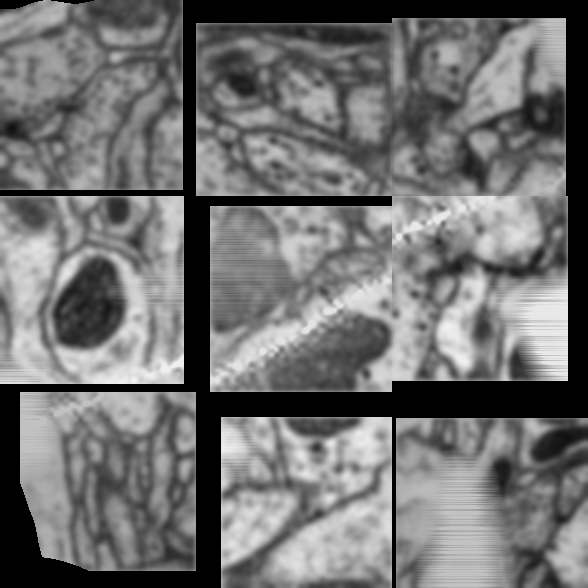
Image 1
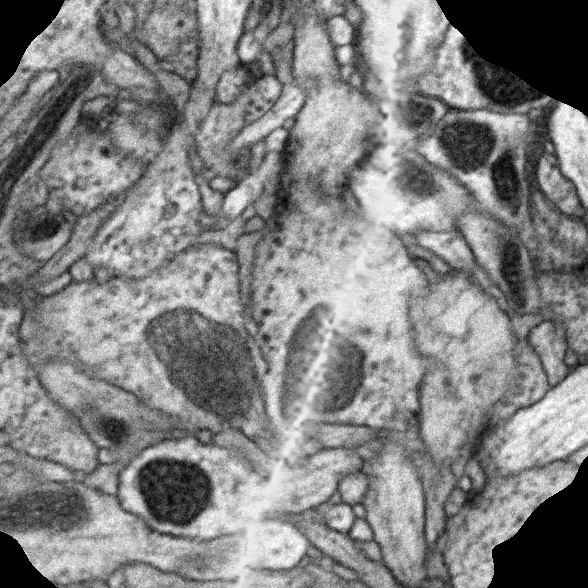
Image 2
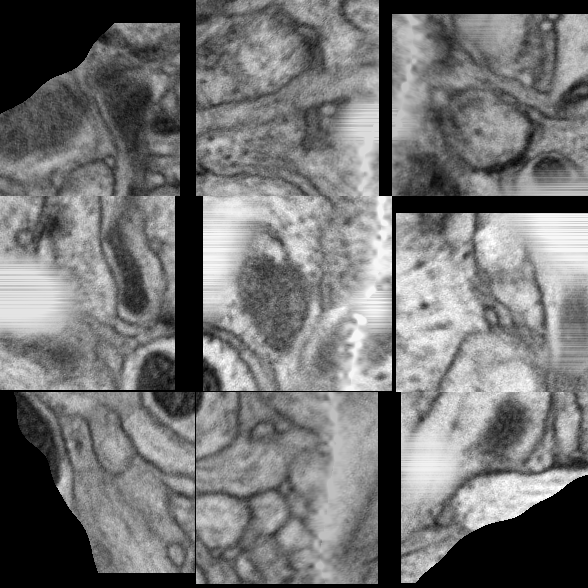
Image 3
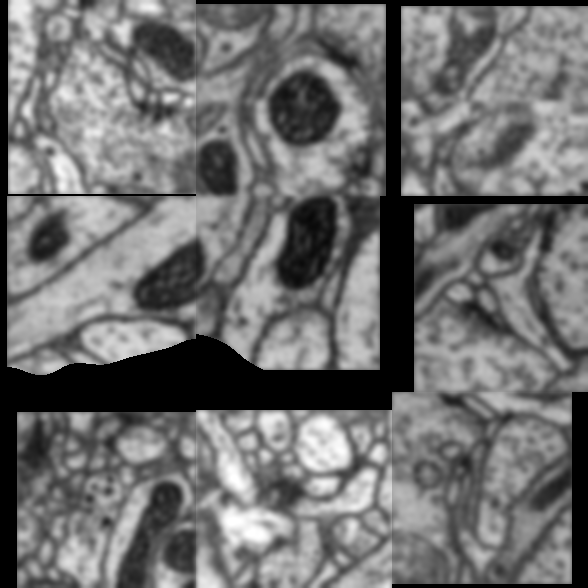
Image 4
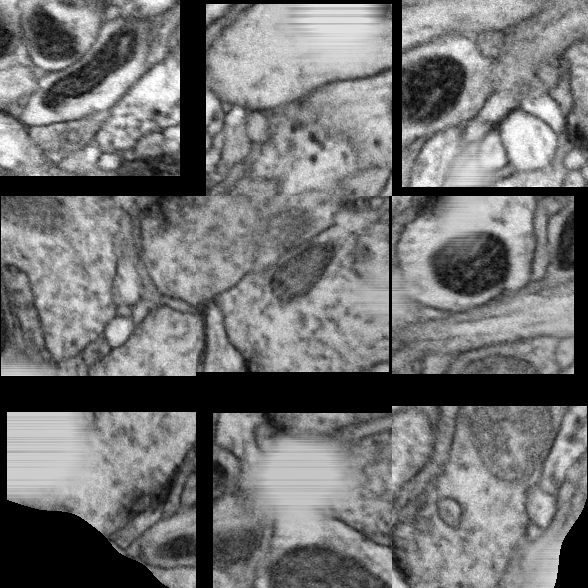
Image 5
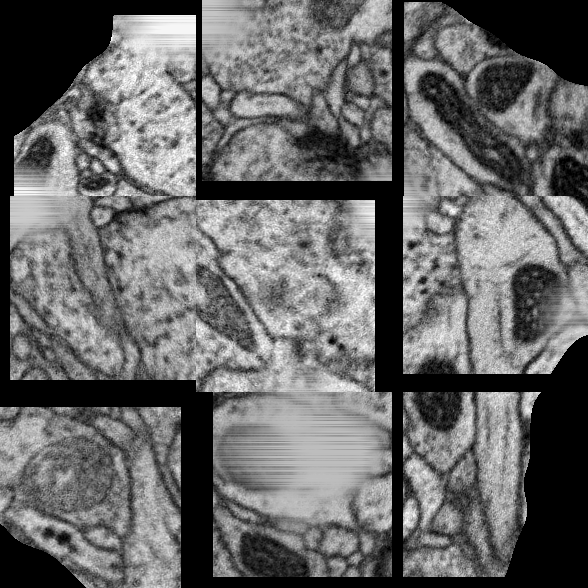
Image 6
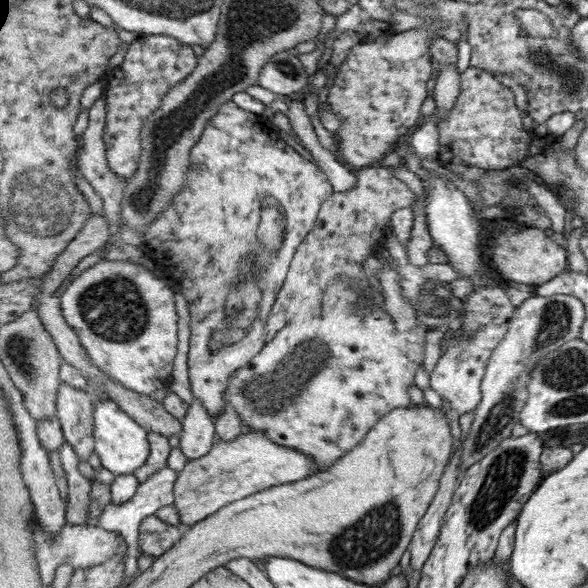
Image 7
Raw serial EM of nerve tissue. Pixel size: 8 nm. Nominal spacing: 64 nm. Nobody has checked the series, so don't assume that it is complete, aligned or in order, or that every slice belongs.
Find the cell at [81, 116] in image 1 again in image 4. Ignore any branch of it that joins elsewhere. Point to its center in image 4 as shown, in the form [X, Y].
[525, 447]

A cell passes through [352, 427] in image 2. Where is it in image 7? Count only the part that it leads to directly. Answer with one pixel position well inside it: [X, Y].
[252, 203]

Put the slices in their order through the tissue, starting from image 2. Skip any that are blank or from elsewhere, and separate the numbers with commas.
2, 1, 3, 7, 4, 6, 5

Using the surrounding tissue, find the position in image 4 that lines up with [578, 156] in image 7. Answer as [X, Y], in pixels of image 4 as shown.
[185, 131]

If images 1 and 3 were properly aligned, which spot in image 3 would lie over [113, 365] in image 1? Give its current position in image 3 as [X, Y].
[213, 424]

